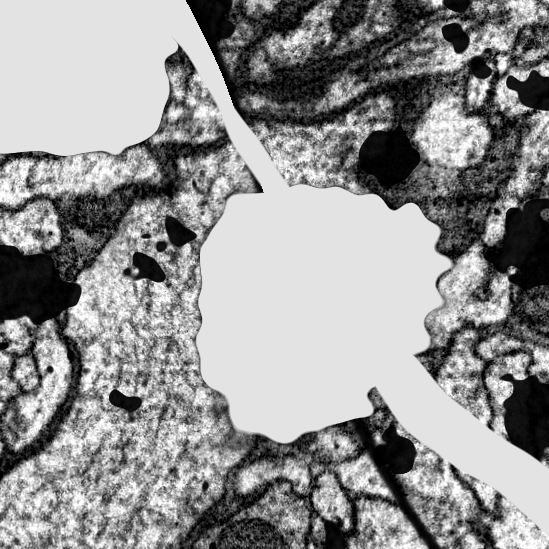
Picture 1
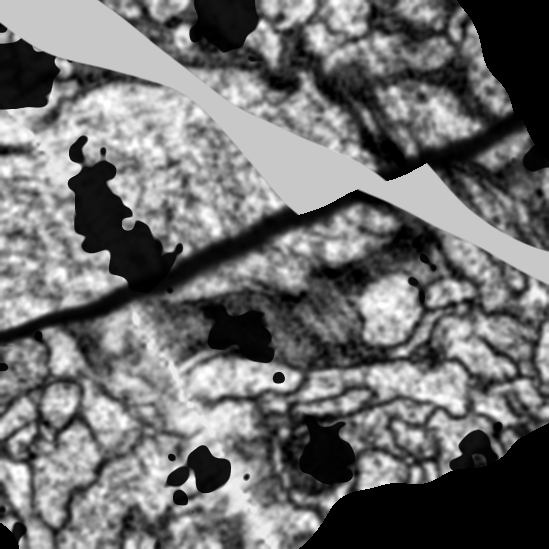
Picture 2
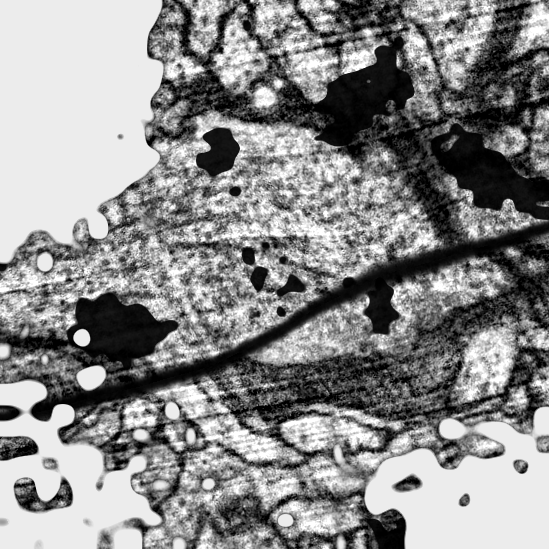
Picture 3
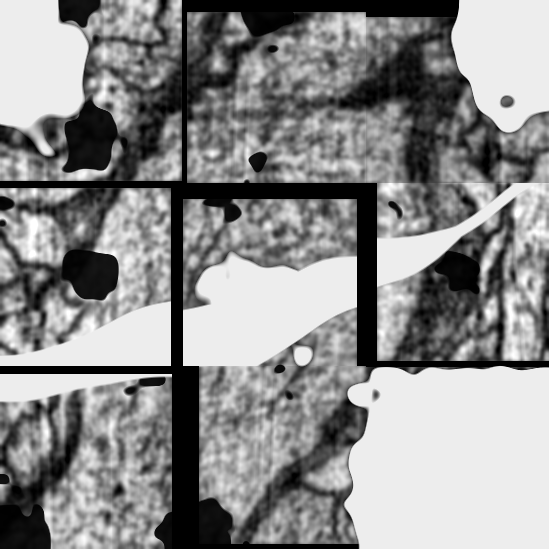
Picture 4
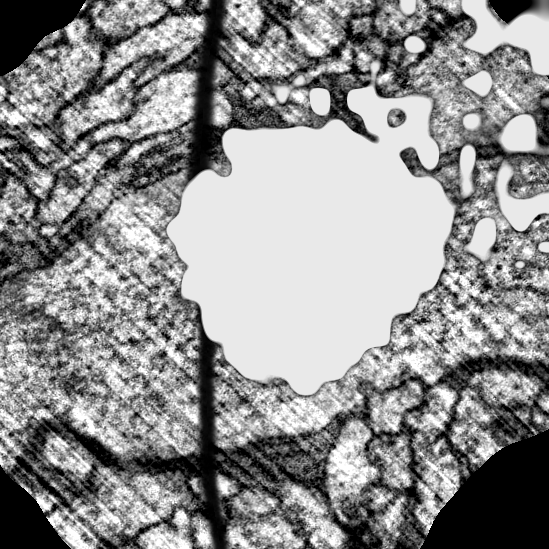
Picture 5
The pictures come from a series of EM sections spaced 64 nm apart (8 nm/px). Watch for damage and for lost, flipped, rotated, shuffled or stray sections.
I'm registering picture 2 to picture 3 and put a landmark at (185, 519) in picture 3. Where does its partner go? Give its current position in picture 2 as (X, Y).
(112, 495)

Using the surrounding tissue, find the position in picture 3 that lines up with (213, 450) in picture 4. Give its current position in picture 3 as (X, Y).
(138, 271)

